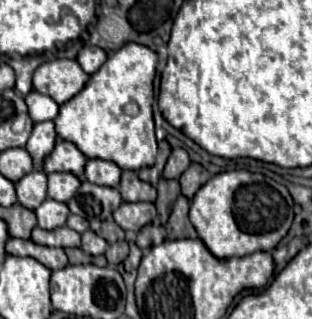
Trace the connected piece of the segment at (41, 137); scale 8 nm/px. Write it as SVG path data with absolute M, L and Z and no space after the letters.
M39 122L33 128L33 134L25 146L25 150L29 152L29 156L33 158L35 170L43 172L43 162L45 158L53 152L57 142L57 134L55 134L55 124L53 122Z

